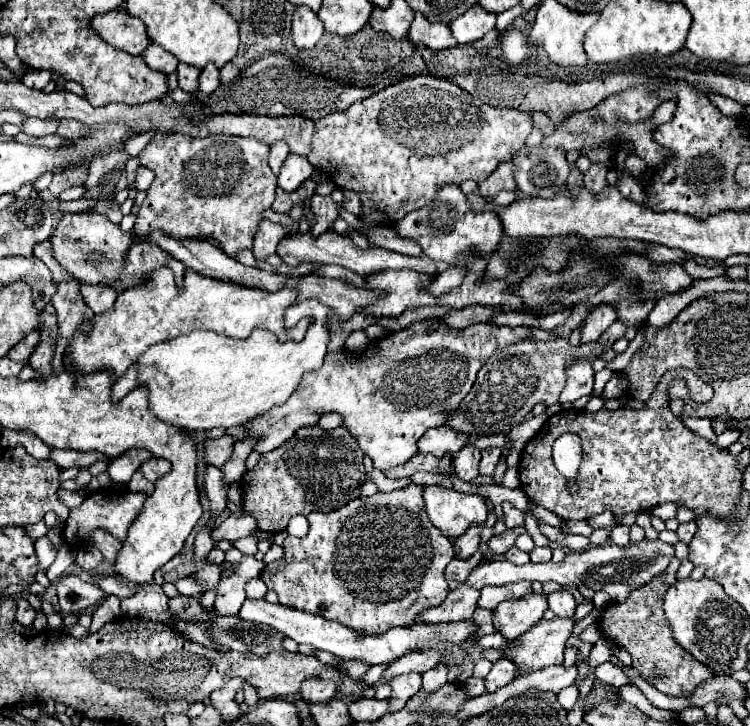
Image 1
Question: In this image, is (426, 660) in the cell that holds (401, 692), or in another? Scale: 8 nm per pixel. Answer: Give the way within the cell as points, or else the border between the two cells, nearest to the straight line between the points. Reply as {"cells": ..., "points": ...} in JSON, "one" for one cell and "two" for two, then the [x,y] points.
{"cells":"two","points":[[390,683],[392,681],[392,678],[397,678],[401,675],[411,673],[418,673],[422,675]]}

